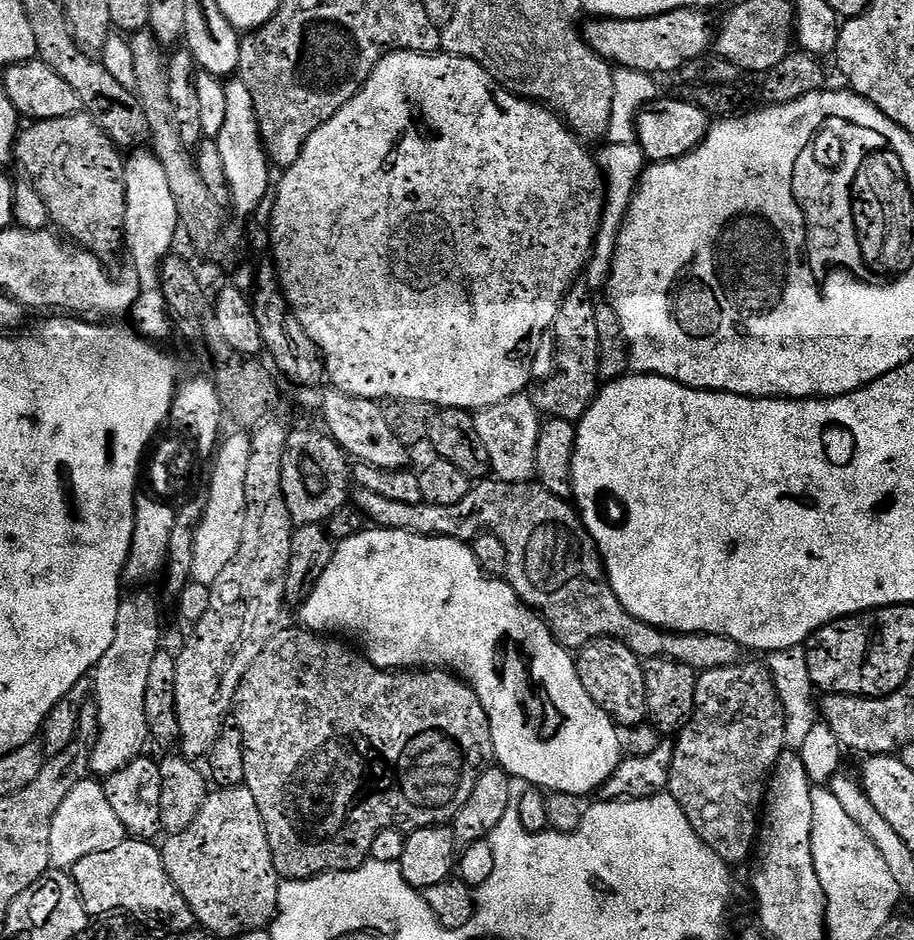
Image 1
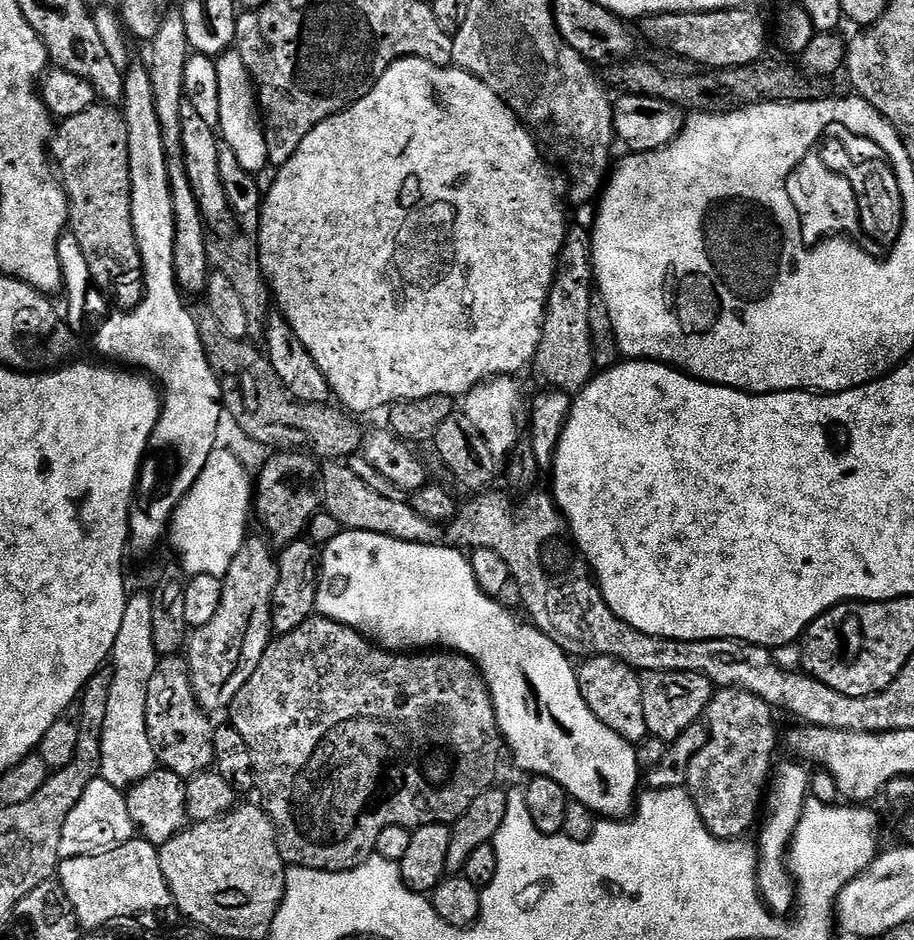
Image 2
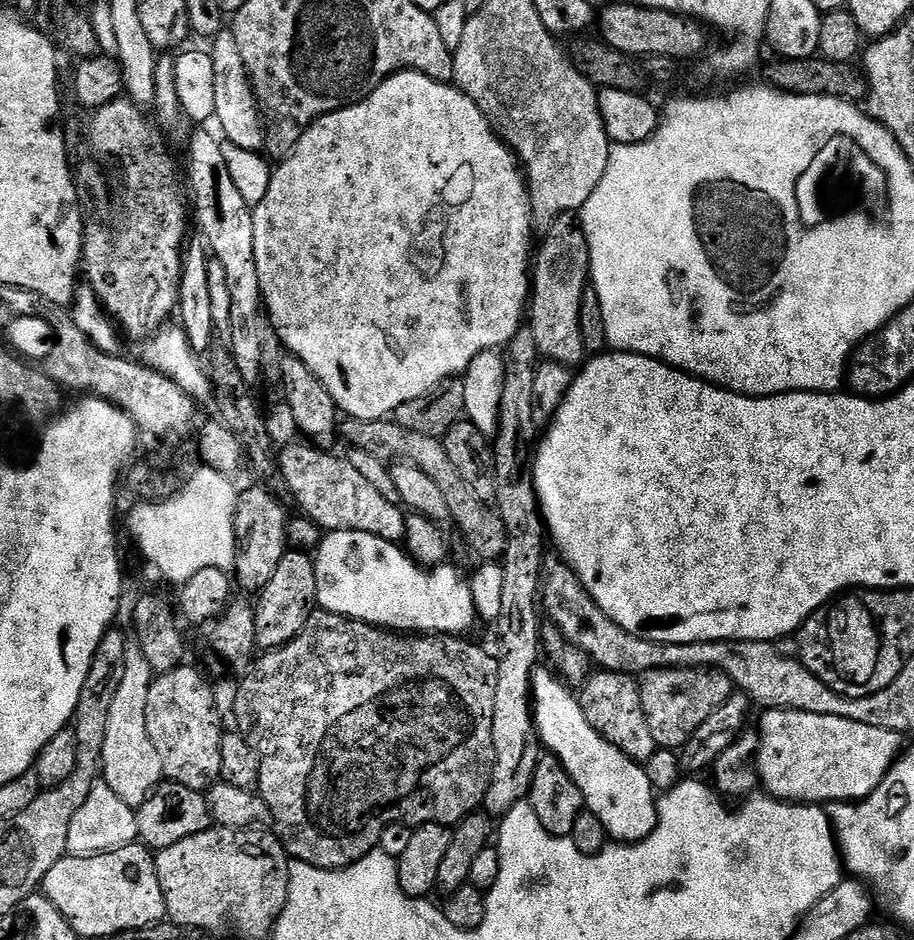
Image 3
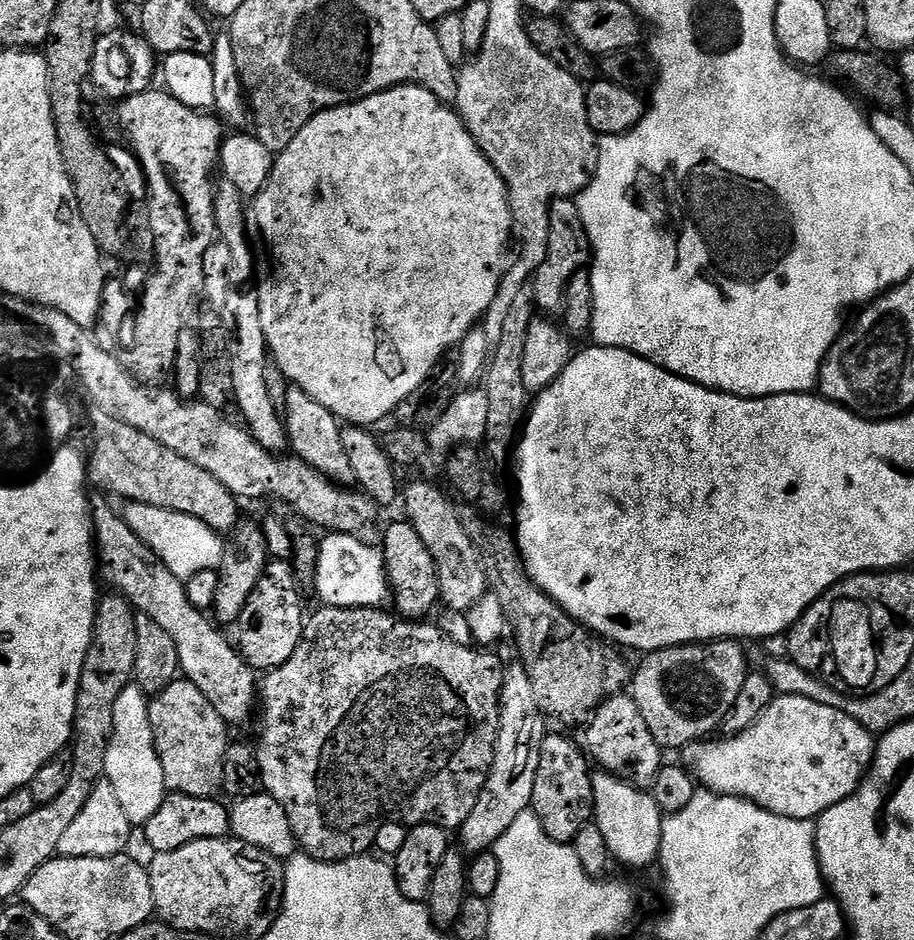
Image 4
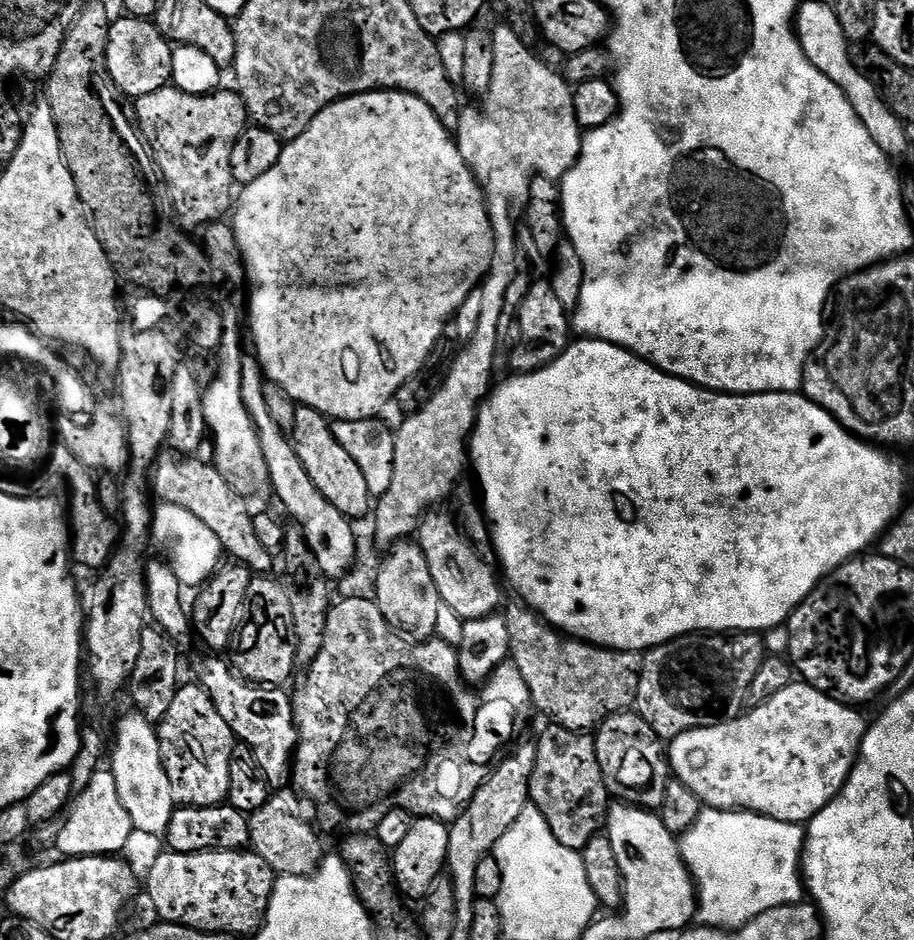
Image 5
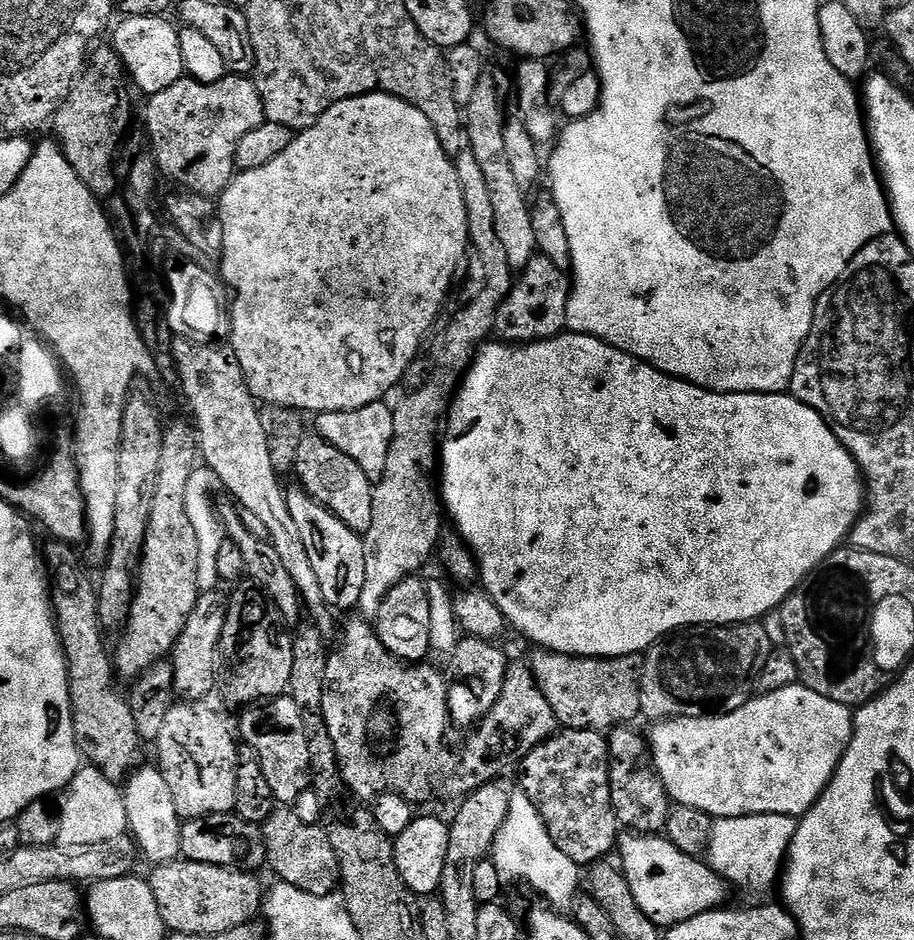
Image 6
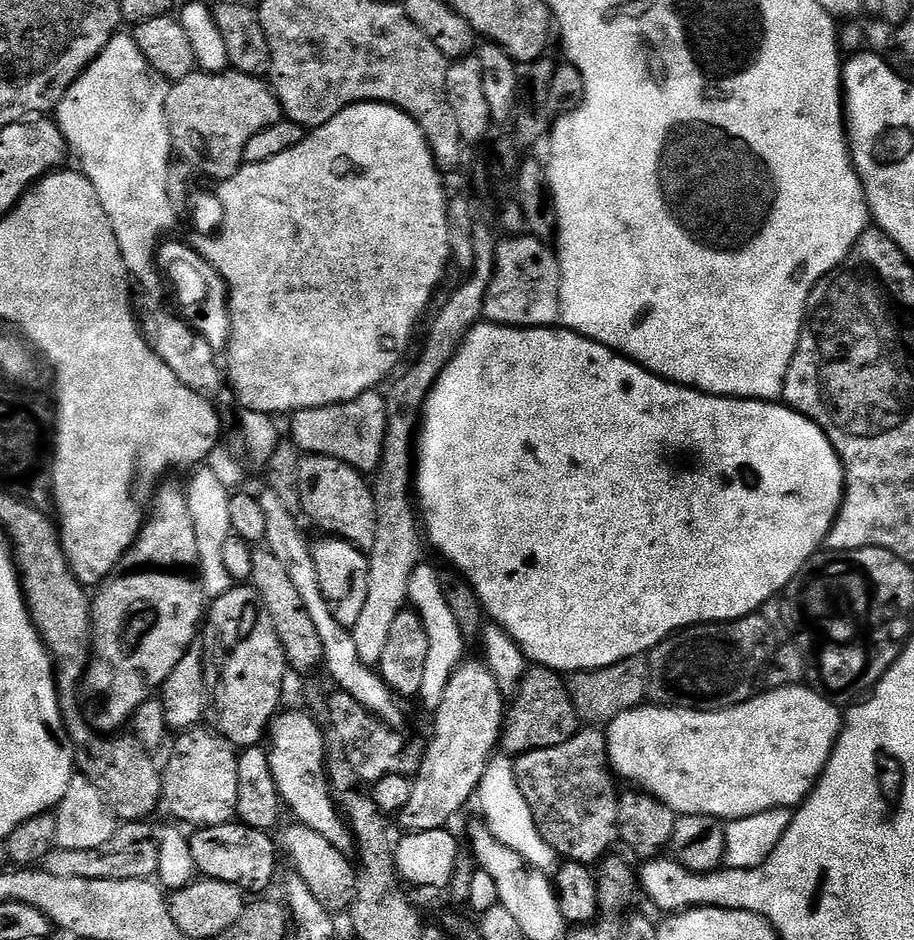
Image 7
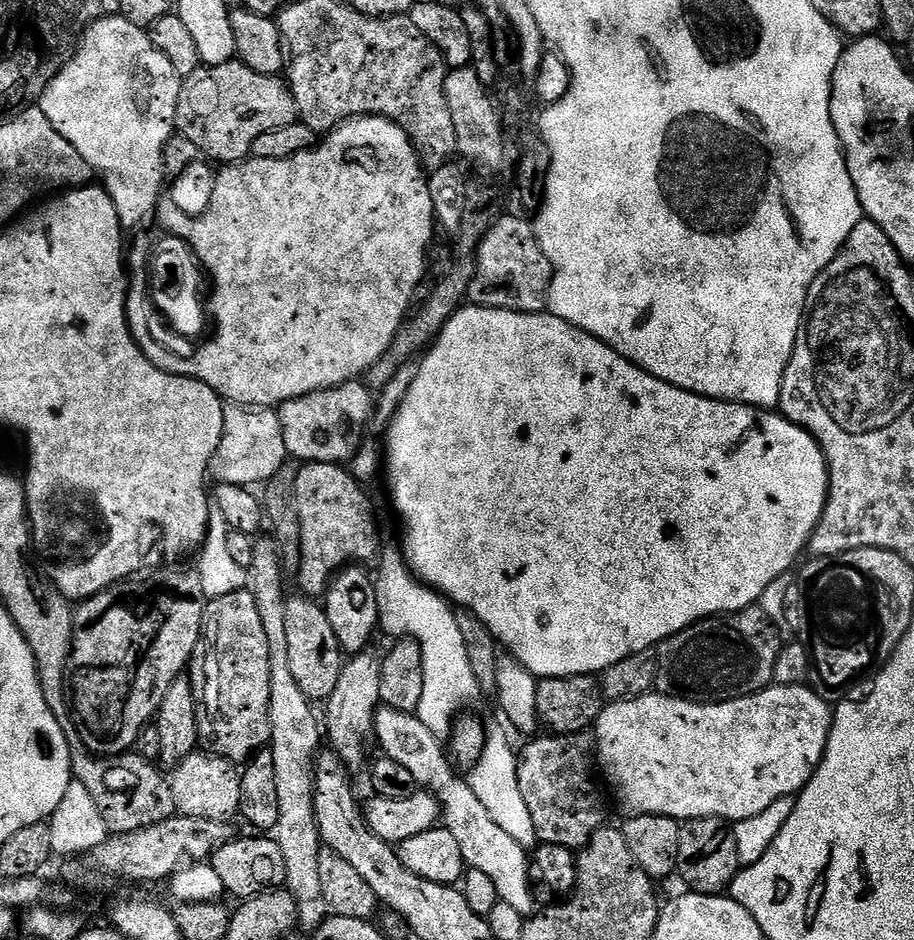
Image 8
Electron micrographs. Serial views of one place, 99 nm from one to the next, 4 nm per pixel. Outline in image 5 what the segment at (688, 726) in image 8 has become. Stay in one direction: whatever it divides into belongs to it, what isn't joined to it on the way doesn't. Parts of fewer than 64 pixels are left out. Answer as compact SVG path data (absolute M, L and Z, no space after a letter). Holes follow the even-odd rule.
M794 682L765 704L749 707L735 720L718 726L691 728L671 737L666 748L670 772L698 794L701 805L723 808L725 812L757 812L778 822L804 826L838 795L860 757L866 720L856 712L859 711L855 707L806 683Z

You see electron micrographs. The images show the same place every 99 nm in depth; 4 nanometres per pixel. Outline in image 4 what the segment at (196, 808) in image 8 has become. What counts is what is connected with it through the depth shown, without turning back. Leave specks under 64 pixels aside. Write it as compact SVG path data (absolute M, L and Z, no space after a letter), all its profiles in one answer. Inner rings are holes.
M177 678L157 696L151 697L148 708L153 742L162 762L167 791L215 797L224 786L222 770L230 743L230 728L218 710L210 706L206 694L188 680Z

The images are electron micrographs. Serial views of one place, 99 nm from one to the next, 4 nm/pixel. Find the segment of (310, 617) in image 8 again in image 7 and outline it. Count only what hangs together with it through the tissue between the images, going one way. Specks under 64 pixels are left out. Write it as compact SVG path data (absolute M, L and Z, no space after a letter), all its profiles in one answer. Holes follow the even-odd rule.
M260 546L255 549L252 556L252 580L251 587L260 591L260 597L264 599L266 610L274 622L274 630L278 630L278 638L282 642L282 650L286 654L291 671L312 672L319 669L324 663L324 651L322 650L322 638L318 638L318 630L310 619L310 614L302 606L302 594L298 594L294 587L294 581L290 579L290 573L286 566L274 558L274 554L267 547Z

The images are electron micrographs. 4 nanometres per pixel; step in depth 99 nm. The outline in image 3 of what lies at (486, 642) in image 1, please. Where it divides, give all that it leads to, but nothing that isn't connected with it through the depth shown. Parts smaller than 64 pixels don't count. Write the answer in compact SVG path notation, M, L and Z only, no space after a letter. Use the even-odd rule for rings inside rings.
M328 532L321 539L319 548L314 553L316 562L316 602L323 611L333 612L339 616L348 616L352 620L361 620L367 624L375 624L377 628L395 630L401 634L468 634L472 628L472 623L477 623L476 608L472 604L472 589L469 581L460 577L460 572L456 568L451 568L451 563L445 562L435 568L425 570L417 564L407 551L399 543L383 540L374 534L365 532ZM544 666L537 667L532 674L532 699L534 701L534 719L536 721L536 734L545 749L562 762L564 769L574 778L578 790L582 790L587 811L602 822L609 837L621 844L637 844L645 840L656 829L657 793L652 787L648 777L648 769L643 763L631 760L626 754L610 742L590 722L586 722L586 714L580 709L580 701L574 695L573 689L560 679L555 671L547 672Z

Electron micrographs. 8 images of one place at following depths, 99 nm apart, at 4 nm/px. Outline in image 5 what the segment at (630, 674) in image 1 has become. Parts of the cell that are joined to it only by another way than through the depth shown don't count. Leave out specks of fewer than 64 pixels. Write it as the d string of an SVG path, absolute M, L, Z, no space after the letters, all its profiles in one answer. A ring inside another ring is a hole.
M629 710L607 716L595 729L594 739L598 750L598 766L602 766L602 778L613 801L632 804L636 808L658 810L666 798L666 786L670 779L670 765L665 741L640 717L639 712Z

